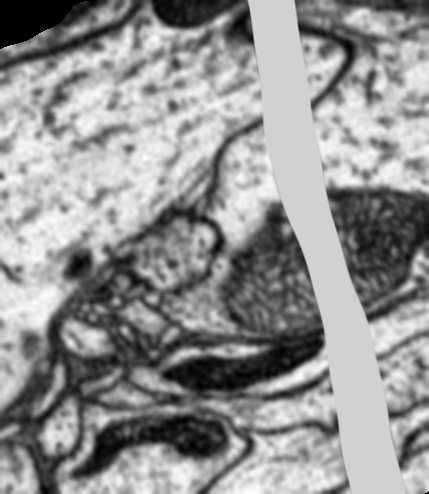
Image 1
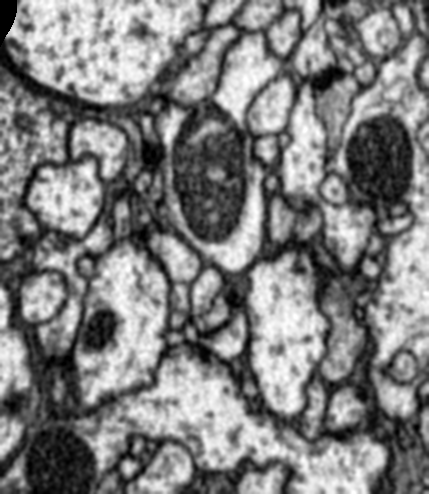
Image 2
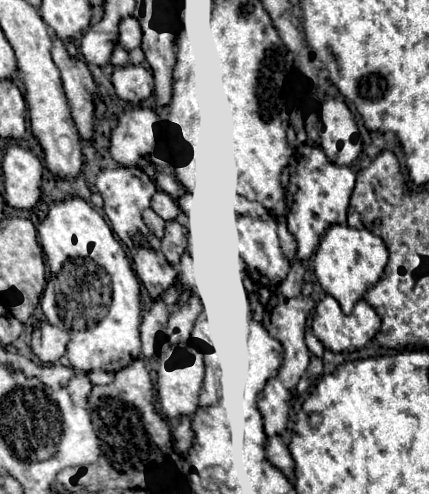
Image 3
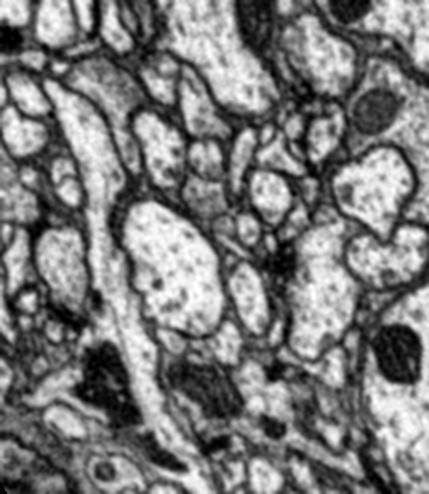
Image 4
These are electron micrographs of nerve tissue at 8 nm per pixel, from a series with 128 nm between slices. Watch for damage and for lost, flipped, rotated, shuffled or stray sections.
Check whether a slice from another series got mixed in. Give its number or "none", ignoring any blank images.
1

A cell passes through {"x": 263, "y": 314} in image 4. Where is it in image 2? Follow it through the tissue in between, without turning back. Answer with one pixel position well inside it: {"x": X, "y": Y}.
{"x": 268, "y": 113}

